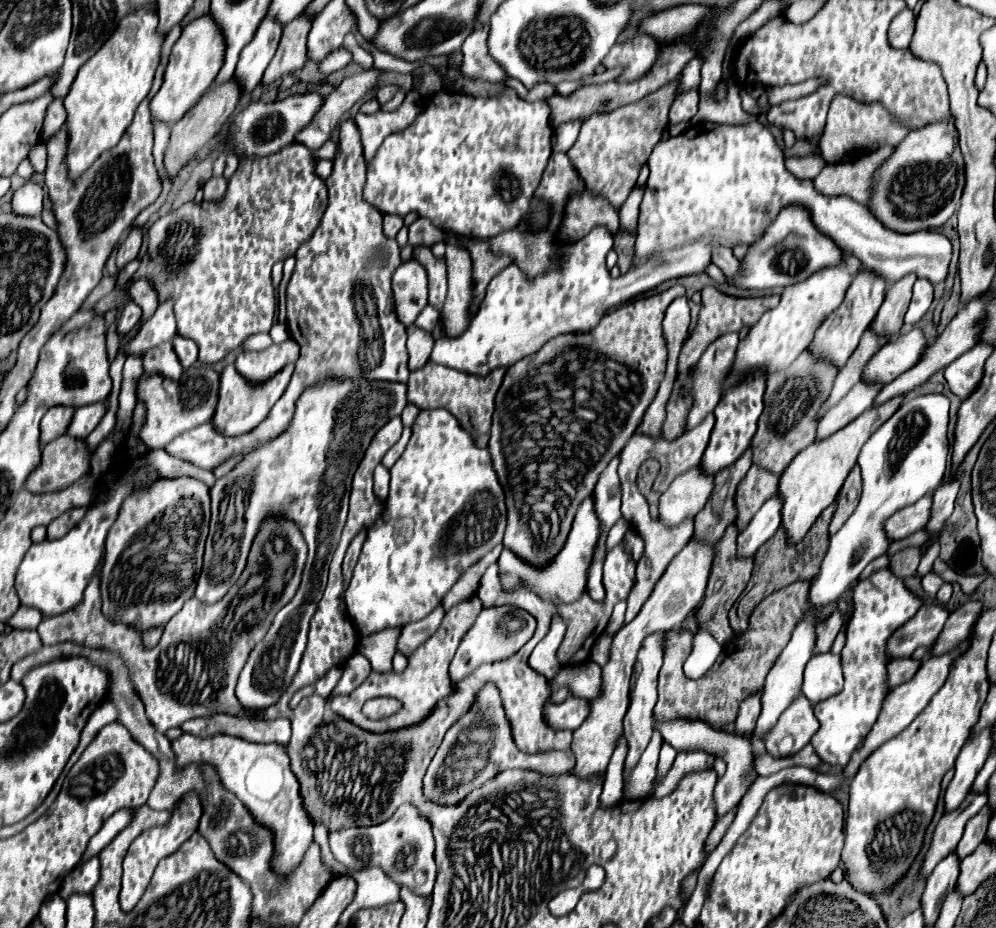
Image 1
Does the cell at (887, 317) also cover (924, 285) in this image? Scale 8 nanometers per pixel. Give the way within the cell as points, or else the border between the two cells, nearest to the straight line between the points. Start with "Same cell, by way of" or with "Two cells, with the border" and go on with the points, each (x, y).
Two cells, with the border (904, 324), (904, 316), (908, 311), (908, 306), (910, 305), (910, 302), (912, 301), (913, 287), (917, 279)

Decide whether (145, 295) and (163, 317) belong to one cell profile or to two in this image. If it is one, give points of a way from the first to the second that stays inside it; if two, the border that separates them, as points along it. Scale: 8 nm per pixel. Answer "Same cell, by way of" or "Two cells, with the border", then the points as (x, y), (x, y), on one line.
Two cells, with the border (141, 326), (148, 322), (148, 318), (152, 317), (152, 314), (154, 314), (154, 312), (156, 311), (156, 308), (158, 307), (160, 300)

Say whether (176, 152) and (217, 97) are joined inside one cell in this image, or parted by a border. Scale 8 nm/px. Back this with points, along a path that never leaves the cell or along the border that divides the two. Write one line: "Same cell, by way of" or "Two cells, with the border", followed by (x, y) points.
Same cell, by way of (203, 127)

